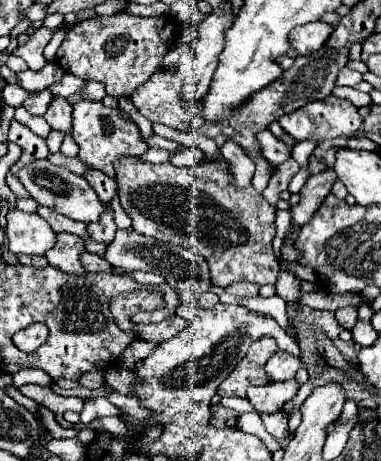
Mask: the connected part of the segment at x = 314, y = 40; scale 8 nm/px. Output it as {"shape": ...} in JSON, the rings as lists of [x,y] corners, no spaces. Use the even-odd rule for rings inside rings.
{"shape":[[[322,21],[300,25],[300,29],[292,33],[292,49],[296,49],[298,55],[316,53],[324,45],[330,33],[332,33],[332,25],[322,23]]]}

